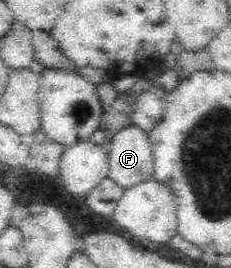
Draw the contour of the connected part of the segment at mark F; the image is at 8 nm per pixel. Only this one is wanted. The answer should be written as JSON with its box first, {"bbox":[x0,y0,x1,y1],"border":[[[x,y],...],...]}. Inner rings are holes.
{"bbox":[102,124,152,188],"border":[[[132,124],[118,129],[102,145],[108,160],[106,177],[127,188],[149,179],[152,151],[147,133]]]}

